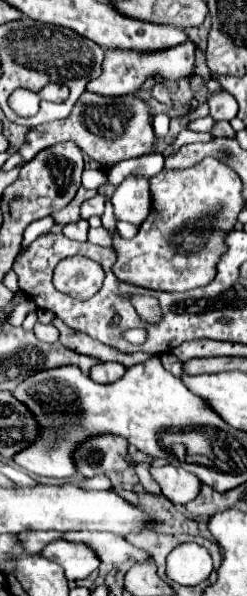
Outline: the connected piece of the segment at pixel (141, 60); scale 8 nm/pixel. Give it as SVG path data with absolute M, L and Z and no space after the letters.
M187 41L181 47L173 47L173 49L159 51L159 53L139 55L139 53L133 53L133 51L109 51L109 53L105 53L101 77L93 79L87 85L87 91L103 95L103 97L123 97L123 95L137 93L149 77L159 75L165 81L177 81L181 77L191 77L193 69L195 69L195 49L197 49L197 45Z

